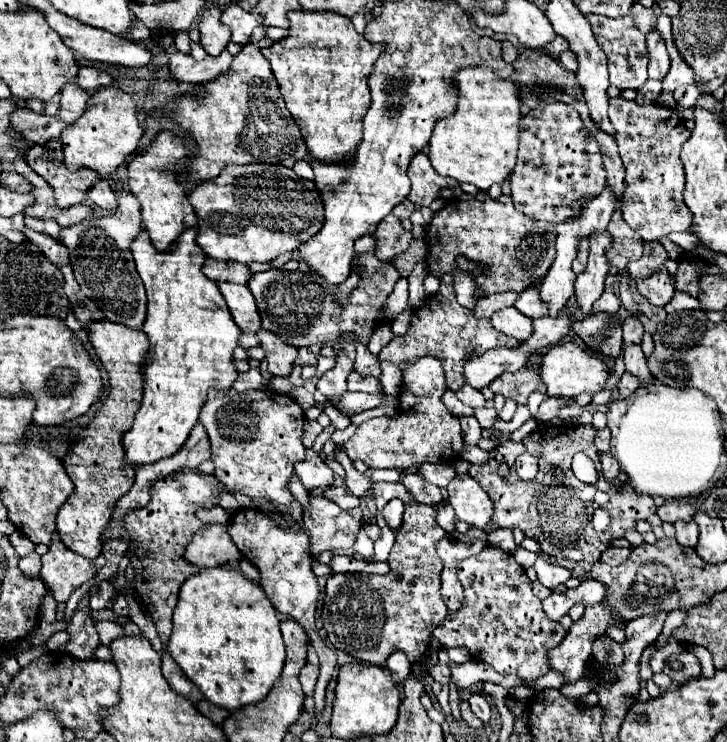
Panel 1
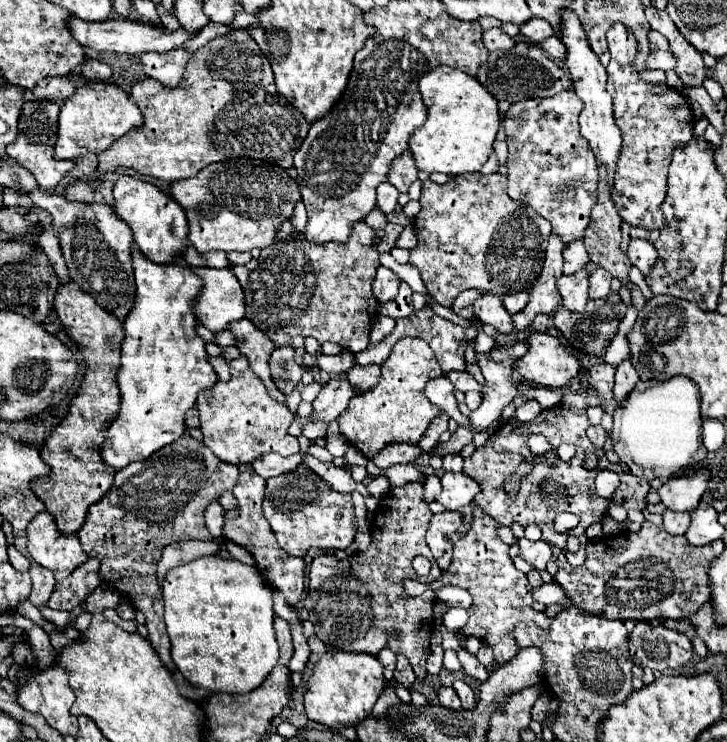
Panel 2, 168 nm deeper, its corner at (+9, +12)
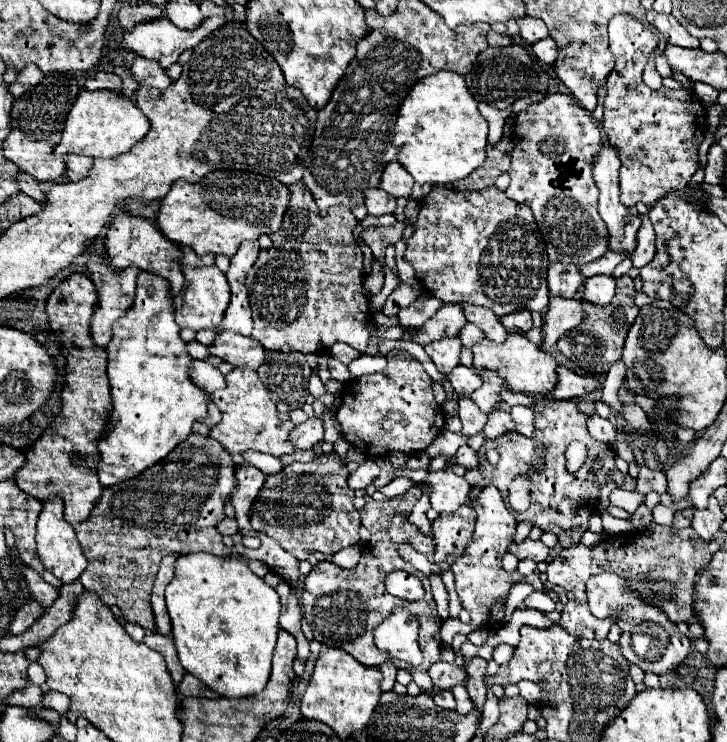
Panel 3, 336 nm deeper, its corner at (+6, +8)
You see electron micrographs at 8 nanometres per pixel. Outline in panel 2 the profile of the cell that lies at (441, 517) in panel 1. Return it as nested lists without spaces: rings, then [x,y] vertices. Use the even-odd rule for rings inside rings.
[[[430,474],[428,476],[428,480],[426,480],[426,484],[424,484],[424,500],[426,502],[434,502],[436,498],[434,496],[438,496],[440,494],[440,478],[436,478],[434,474]]]

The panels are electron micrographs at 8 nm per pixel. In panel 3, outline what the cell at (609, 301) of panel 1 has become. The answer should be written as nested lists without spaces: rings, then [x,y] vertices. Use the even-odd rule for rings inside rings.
[[[593,276],[583,284],[583,298],[593,300],[593,304],[607,304],[615,296],[613,276]]]

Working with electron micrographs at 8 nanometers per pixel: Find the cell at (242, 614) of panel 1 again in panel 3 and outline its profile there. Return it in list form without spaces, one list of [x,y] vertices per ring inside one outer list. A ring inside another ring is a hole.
[[[185,554],[175,562],[175,576],[165,588],[167,610],[173,624],[173,638],[183,668],[225,698],[245,698],[259,694],[271,674],[271,656],[279,632],[279,596],[255,576],[247,562],[219,558],[213,554]]]

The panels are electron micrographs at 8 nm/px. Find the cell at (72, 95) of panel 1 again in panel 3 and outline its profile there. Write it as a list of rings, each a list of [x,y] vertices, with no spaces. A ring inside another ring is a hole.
[[[27,64],[23,70],[17,72],[17,78],[15,82],[9,84],[9,92],[19,98],[23,92],[27,92],[29,88],[33,88],[33,84],[39,84],[41,82],[41,76],[45,76],[37,66],[33,64]]]

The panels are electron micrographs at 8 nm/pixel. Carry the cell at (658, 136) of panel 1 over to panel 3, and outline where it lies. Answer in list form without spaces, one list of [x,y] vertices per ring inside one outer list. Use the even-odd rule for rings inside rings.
[[[629,14],[613,16],[609,20],[609,46],[615,56],[615,70],[607,76],[603,130],[607,142],[621,158],[621,200],[627,208],[637,202],[653,206],[669,192],[683,190],[697,172],[697,152],[705,138],[707,114],[703,102],[693,92],[651,90],[643,84],[641,72],[649,54],[657,48],[657,36],[637,18]]]

